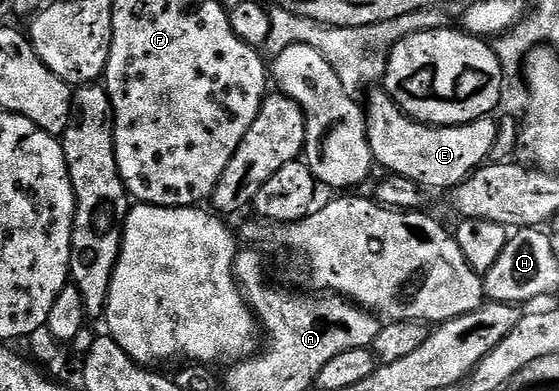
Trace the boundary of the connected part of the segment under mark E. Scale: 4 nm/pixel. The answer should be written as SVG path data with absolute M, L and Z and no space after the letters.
M377 88L377 91L370 96L369 106L364 107L364 114L367 140L370 142L374 163L378 167L382 166L390 175L416 182L422 188L430 186L433 190L452 191L453 187L458 186L460 182L470 178L478 168L486 165L490 161L489 153L497 146L496 117L480 118L458 126L427 126L404 114L400 106L393 101L393 97L381 88Z

